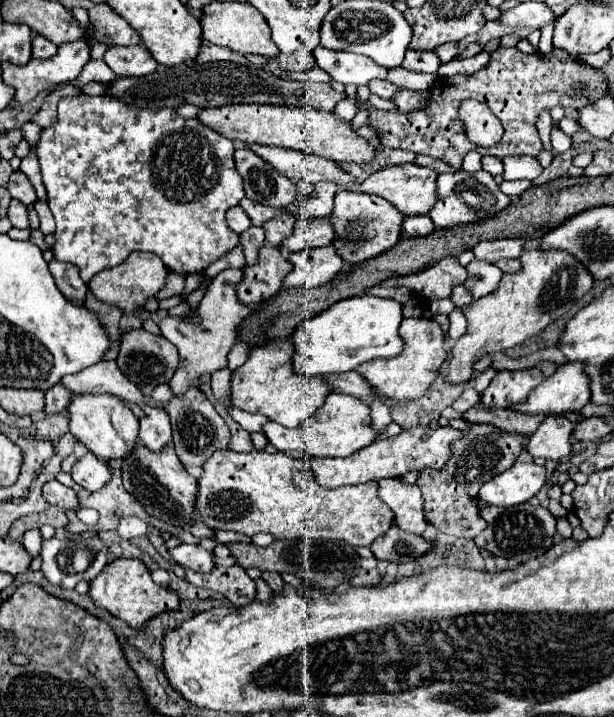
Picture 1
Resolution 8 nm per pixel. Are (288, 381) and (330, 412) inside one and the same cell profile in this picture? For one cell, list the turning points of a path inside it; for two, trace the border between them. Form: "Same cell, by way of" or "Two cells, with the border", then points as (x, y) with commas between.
Two cells, with the border (270, 420), (288, 428), (298, 427), (324, 405), (327, 395), (335, 391)

